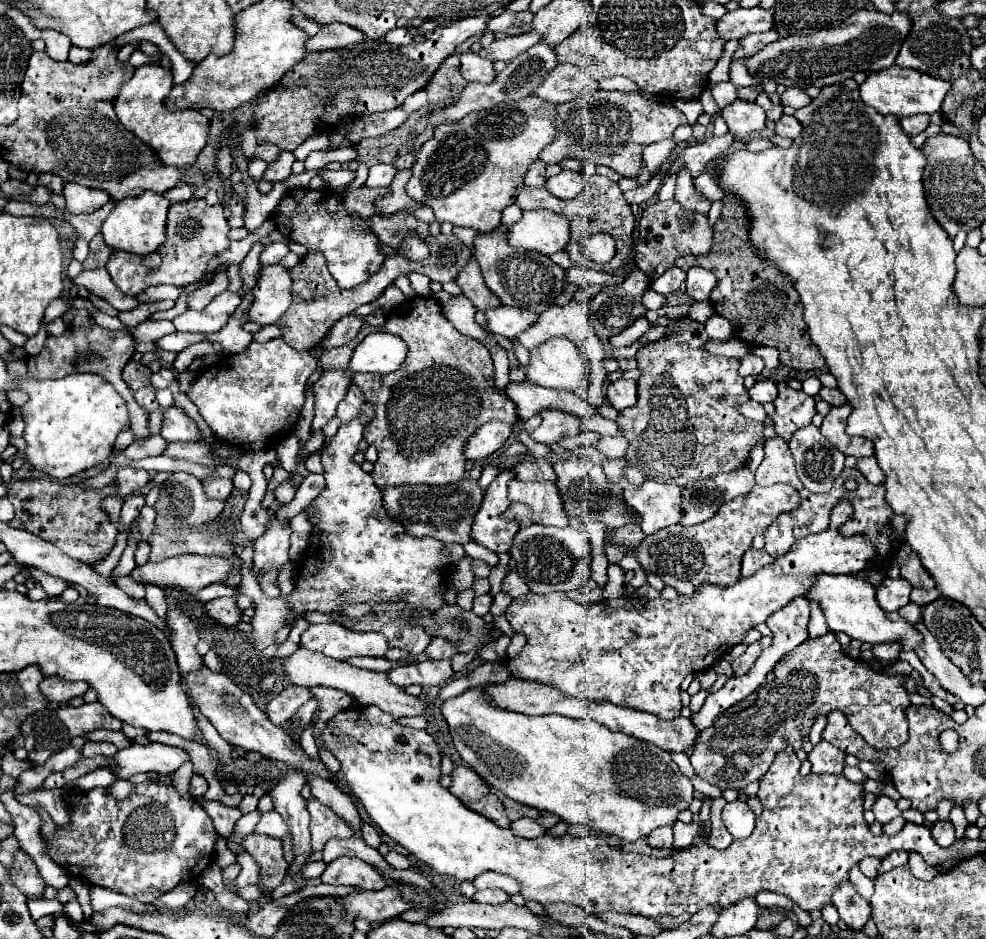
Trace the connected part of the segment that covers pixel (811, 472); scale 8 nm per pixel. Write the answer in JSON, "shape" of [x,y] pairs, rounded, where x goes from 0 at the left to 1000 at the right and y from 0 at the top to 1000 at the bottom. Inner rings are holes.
{"shape":[[[827,453],[806,459],[800,476],[808,495],[808,506],[816,519],[823,525],[839,525],[855,502],[857,485],[847,480]]]}

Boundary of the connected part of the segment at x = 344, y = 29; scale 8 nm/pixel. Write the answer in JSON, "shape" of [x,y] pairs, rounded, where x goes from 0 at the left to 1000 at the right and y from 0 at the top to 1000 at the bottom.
{"shape":[[[336,24],[336,27],[328,27],[324,35],[311,44],[311,54],[330,54],[350,48],[356,50],[366,44],[370,44],[370,37],[364,31],[358,31],[348,24]]]}

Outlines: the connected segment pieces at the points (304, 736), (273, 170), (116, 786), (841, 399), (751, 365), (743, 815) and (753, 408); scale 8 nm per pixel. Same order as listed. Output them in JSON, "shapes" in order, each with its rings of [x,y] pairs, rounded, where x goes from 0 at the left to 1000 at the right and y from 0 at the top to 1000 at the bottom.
{"shapes":[[[[322,755],[318,759],[315,773],[306,780],[303,789],[306,798],[311,800],[311,804],[313,804],[313,806],[322,806],[322,804],[324,804],[324,802],[322,802],[322,793],[319,793],[319,789],[317,789],[317,775],[323,763],[324,756]]],[[[285,163],[277,174],[273,174],[273,178],[271,178],[271,182],[269,182],[269,186],[267,186],[267,191],[269,193],[289,193],[293,186],[295,186],[295,176],[299,174],[301,169],[299,169],[299,165],[297,163]]],[[[121,830],[119,834],[115,834],[115,836],[111,838],[111,847],[117,849],[117,851],[127,851],[129,847],[133,847],[135,840],[137,840],[135,834],[131,834],[131,832],[127,832],[127,830]]],[[[833,412],[831,421],[833,421],[835,427],[839,427],[839,429],[843,429],[843,431],[855,431],[855,429],[859,427],[857,421],[855,421],[851,414],[839,414],[839,412]]],[[[758,376],[758,378],[752,382],[749,399],[752,399],[752,401],[758,401],[758,399],[768,401],[768,399],[772,399],[774,391],[776,391],[776,389],[774,389],[774,382],[772,382],[772,380],[768,380],[768,378],[764,378],[764,376]]],[[[754,853],[737,855],[732,863],[732,874],[745,894],[756,894],[766,881],[766,866]]],[[[758,427],[758,429],[754,429],[754,431],[749,433],[749,440],[752,440],[754,444],[764,446],[764,448],[774,448],[774,446],[778,444],[774,431],[770,431],[770,429],[766,429],[766,427]]]]}

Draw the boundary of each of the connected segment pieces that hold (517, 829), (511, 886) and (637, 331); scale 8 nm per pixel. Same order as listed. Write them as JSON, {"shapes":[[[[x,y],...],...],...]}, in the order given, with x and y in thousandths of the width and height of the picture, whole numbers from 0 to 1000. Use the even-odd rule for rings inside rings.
{"shapes":[[[[524,872],[518,876],[518,885],[524,889],[524,891],[532,891],[532,894],[541,894],[541,891],[547,891],[553,887],[553,881],[549,881],[547,876],[543,876],[541,872]]],[[[500,928],[490,930],[484,936],[480,936],[480,942],[484,947],[510,947],[516,953],[526,951],[526,940],[522,936],[518,936],[514,932],[508,932],[508,930],[500,930]]],[[[648,338],[640,348],[632,350],[628,357],[622,357],[618,361],[618,365],[622,370],[636,370],[636,367],[642,367],[654,353],[657,353],[659,349],[659,344],[654,338]]]]}

